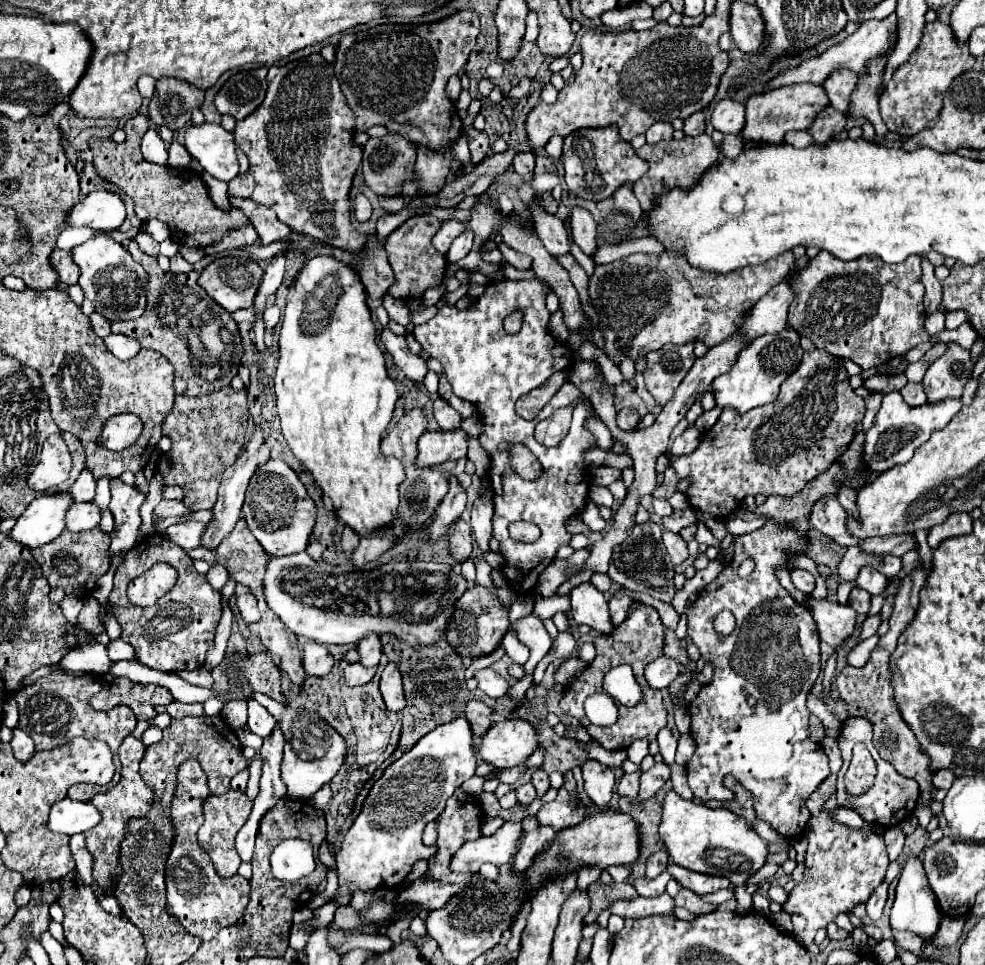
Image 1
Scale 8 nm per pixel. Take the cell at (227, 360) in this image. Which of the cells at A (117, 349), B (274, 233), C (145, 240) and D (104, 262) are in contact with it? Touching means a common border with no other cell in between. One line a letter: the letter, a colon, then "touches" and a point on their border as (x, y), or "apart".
A: touches (128, 336)
B: apart
C: touches (142, 251)
D: touches (145, 286)

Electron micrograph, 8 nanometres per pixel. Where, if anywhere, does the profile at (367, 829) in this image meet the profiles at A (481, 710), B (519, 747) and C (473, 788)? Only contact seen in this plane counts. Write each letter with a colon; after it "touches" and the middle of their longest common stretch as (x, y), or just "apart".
A: touches (470, 728)
B: touches (476, 752)
C: touches (467, 779)

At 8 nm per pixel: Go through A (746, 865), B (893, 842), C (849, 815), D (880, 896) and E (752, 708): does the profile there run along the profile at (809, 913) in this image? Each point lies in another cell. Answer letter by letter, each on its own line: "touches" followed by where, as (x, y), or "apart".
A: apart
B: touches (886, 849)
C: touches (846, 825)
D: touches (874, 890)
E: touches (806, 824)

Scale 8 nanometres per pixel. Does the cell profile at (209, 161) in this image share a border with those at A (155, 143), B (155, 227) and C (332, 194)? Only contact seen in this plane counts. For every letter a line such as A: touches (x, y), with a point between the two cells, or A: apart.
A: apart
B: apart
C: touches (234, 140)

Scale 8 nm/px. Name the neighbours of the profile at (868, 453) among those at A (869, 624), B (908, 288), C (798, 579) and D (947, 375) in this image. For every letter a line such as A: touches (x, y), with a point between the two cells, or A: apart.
A: apart
B: apart
C: apart
D: touches (943, 400)

